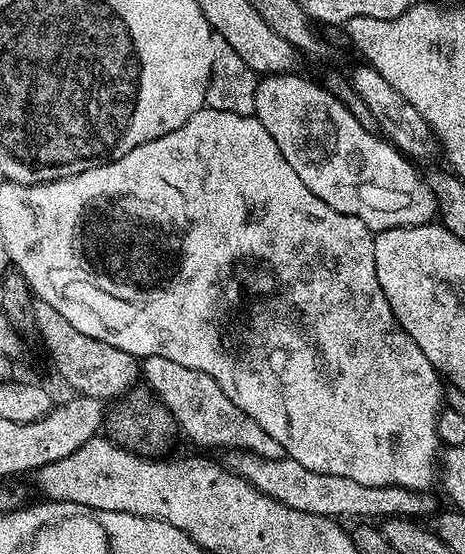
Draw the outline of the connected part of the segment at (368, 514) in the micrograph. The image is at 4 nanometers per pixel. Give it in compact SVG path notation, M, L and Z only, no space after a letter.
M237 450L226 455L227 469L239 474L249 484L265 492L273 500L287 506L288 511L300 510L303 514L316 514L319 520L343 520L339 518L359 518L355 520L386 520L388 518L414 519L415 514L436 513L434 493L420 492L400 486L370 486L357 484L357 480L348 480L345 476L329 476L325 472L313 472L305 464L286 456L277 460L249 454L246 450Z

